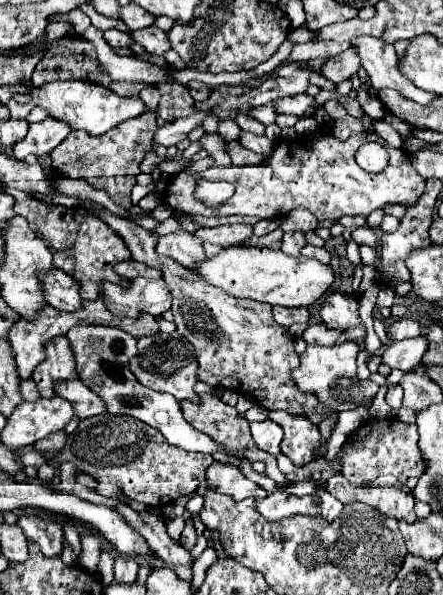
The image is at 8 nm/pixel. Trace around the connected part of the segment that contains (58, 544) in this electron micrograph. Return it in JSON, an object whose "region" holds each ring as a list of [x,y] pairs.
{"region":[[[20,515],[18,525],[24,529],[28,541],[36,543],[44,557],[56,557],[64,549],[64,531],[56,521],[44,521],[34,515]]]}

